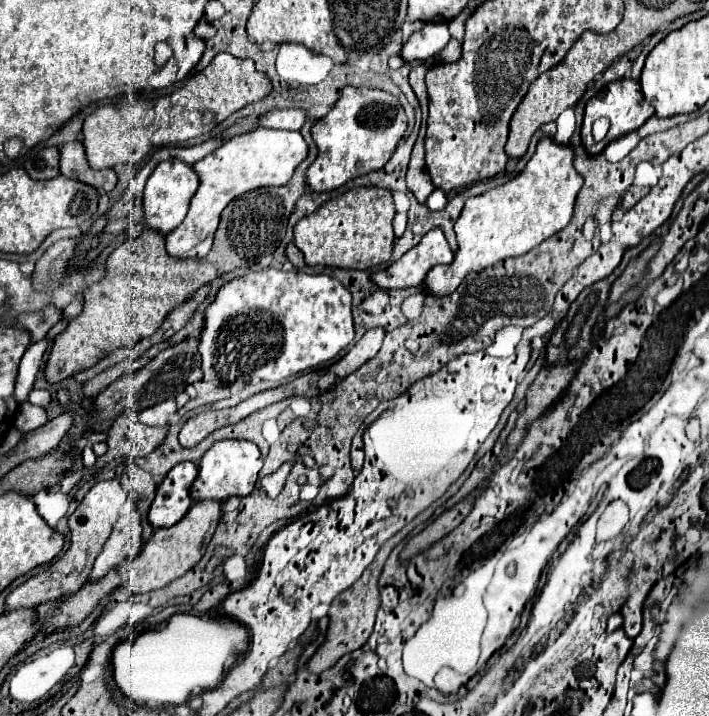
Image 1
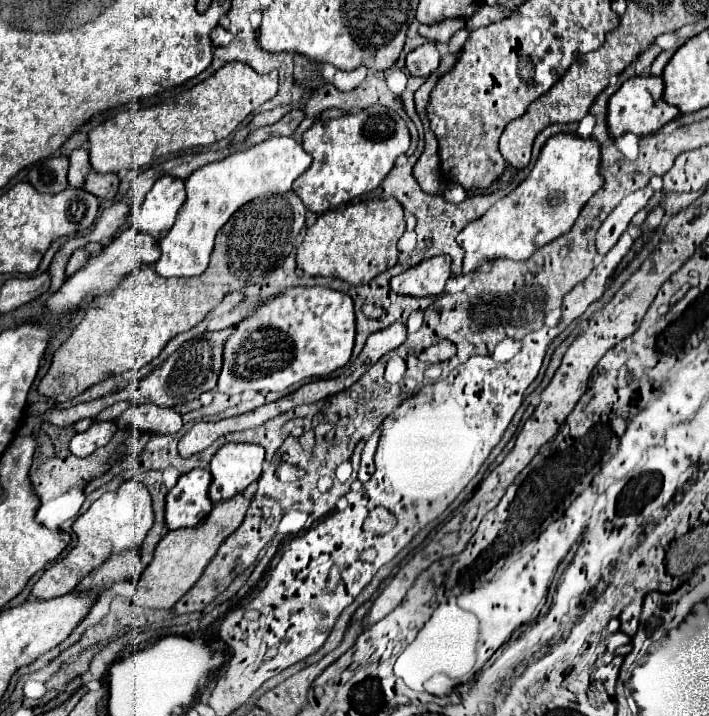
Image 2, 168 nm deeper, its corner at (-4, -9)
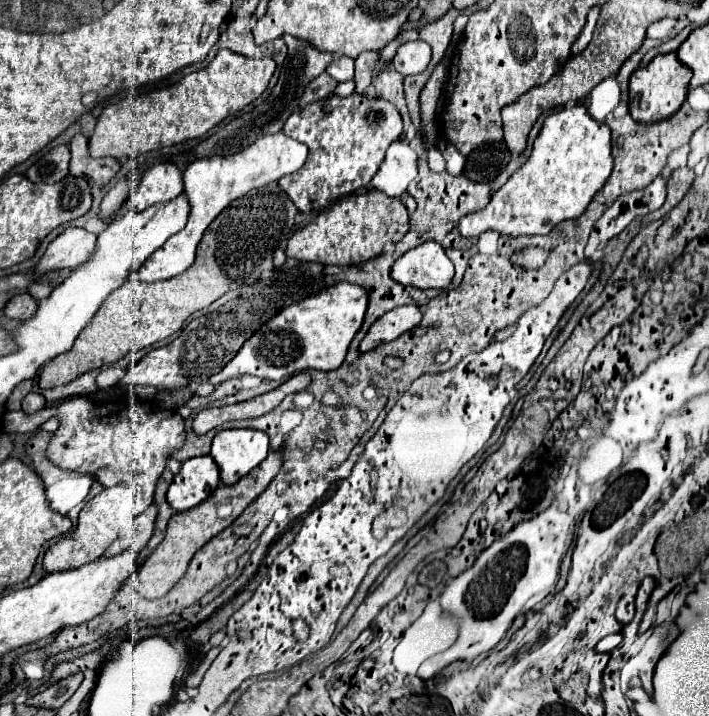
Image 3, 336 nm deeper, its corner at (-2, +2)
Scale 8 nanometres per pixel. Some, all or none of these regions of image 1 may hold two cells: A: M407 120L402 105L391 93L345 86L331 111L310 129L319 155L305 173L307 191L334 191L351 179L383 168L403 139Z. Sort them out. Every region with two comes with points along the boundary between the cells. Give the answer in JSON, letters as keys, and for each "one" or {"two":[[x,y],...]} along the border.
{"A":"one"}

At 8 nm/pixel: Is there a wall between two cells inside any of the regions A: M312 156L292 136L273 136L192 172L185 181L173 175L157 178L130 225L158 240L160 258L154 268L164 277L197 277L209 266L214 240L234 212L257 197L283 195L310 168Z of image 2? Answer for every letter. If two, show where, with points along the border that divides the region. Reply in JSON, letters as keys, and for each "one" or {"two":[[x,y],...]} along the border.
{"A":{"two":[[184,181],[185,202],[181,206],[170,230],[159,241]]}}

